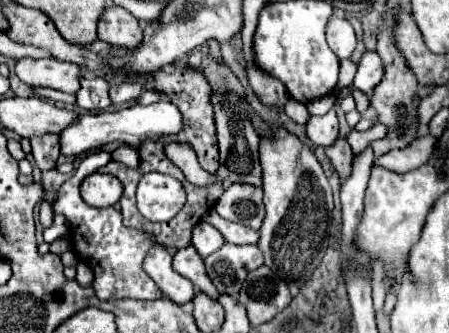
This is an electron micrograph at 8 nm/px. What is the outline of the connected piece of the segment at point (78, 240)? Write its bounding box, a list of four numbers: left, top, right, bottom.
[53,151,161,299]

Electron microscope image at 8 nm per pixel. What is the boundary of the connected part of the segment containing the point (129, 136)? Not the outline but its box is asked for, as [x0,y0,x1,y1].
[59,101,183,155]

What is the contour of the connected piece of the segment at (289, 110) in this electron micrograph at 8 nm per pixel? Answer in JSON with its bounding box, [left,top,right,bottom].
[285,97,309,125]

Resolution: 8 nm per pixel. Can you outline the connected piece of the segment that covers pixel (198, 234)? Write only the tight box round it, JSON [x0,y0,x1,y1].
[193,223,225,259]

